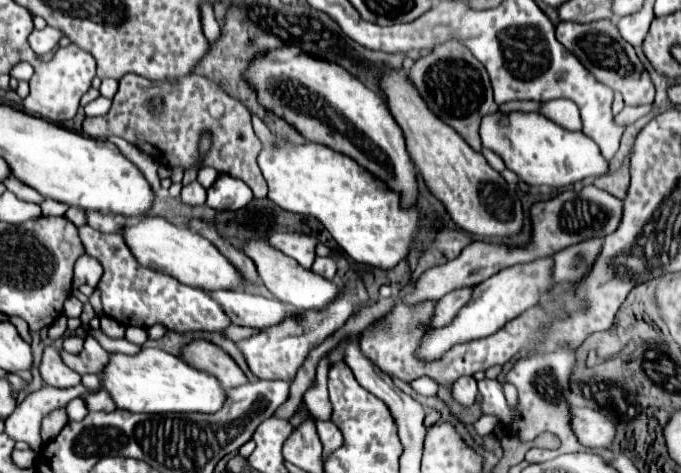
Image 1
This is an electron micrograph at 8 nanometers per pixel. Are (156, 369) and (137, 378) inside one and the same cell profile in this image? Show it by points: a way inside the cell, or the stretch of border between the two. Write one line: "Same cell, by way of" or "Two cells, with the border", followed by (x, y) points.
Same cell, by way of (148, 380)

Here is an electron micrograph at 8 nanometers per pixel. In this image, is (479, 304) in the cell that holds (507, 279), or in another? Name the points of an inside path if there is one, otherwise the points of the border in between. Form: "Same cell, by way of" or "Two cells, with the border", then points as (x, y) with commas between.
Same cell, by way of (493, 295)

